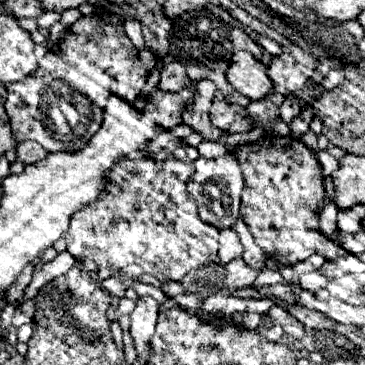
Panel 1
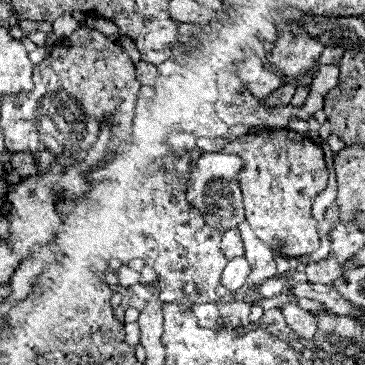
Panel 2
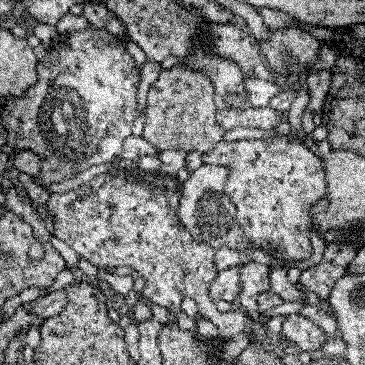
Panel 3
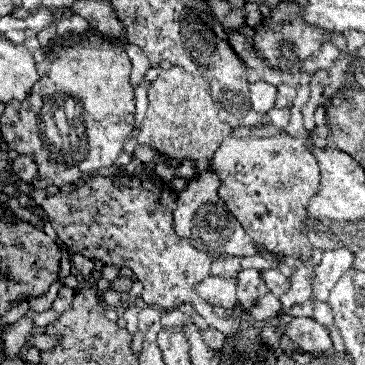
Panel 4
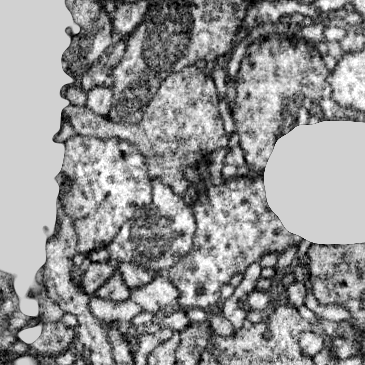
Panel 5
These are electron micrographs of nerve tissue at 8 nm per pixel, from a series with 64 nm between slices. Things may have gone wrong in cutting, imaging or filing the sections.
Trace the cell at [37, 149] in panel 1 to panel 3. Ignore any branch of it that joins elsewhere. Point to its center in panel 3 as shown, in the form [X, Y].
[27, 163]

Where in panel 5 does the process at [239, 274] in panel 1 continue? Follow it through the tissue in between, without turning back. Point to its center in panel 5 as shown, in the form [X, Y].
[159, 294]

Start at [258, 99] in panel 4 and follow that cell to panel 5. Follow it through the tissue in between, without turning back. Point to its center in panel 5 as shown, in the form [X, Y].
[99, 99]

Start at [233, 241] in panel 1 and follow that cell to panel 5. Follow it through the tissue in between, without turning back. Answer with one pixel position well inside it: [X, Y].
[134, 278]

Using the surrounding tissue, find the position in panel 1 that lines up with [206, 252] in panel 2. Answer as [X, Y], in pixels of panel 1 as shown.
[201, 258]

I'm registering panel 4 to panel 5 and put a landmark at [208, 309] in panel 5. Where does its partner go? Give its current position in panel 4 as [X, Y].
[156, 309]

